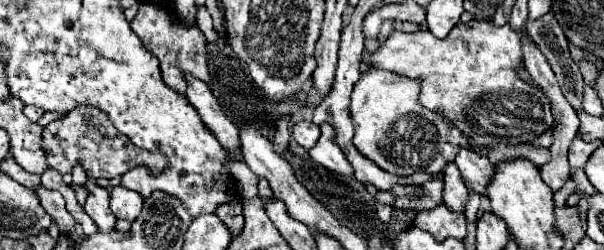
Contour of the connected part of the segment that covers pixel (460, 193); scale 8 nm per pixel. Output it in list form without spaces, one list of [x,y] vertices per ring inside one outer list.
[[[448,164],[444,172],[444,204],[452,212],[464,212],[468,202],[468,188],[462,184],[462,176],[458,176],[458,168],[454,164]]]

